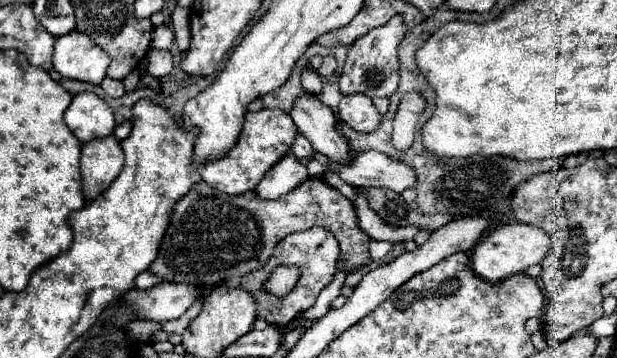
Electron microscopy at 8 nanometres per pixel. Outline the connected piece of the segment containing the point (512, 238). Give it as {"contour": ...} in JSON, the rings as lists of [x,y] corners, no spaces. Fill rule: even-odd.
{"contour":[[[508,223],[496,229],[490,229],[472,249],[472,269],[486,281],[502,281],[510,275],[524,273],[530,265],[538,265],[542,257],[550,251],[550,237],[542,233],[542,229],[526,223]]]}

